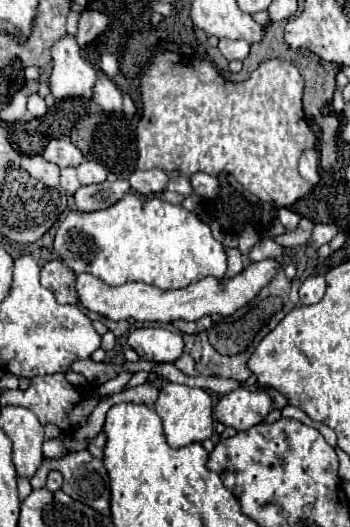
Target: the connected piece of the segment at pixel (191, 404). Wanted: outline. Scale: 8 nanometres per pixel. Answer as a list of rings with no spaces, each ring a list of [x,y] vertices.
[[[165,382],[159,388],[155,412],[161,416],[163,430],[171,448],[183,448],[187,444],[203,442],[213,436],[213,404],[211,404],[211,396],[203,388]]]

